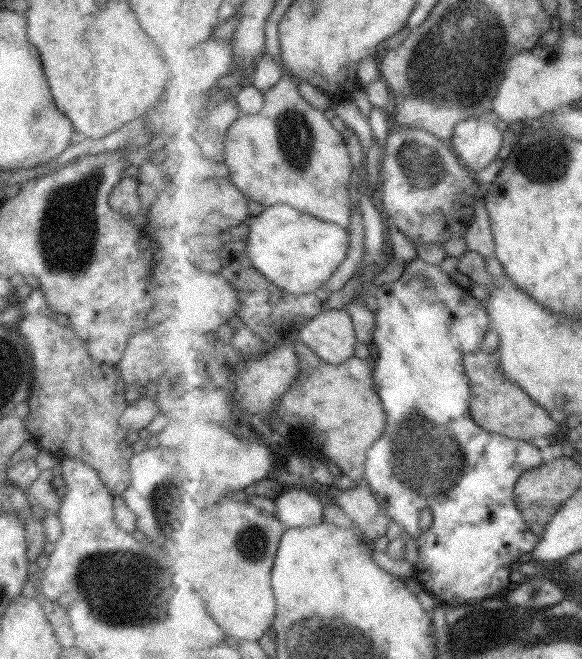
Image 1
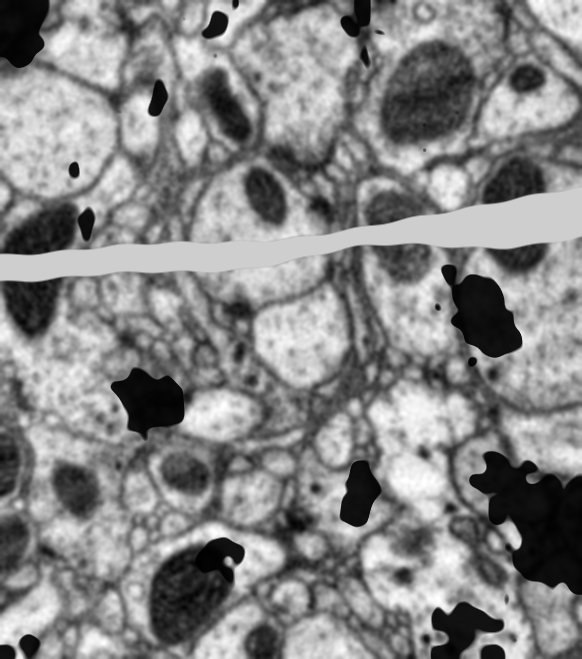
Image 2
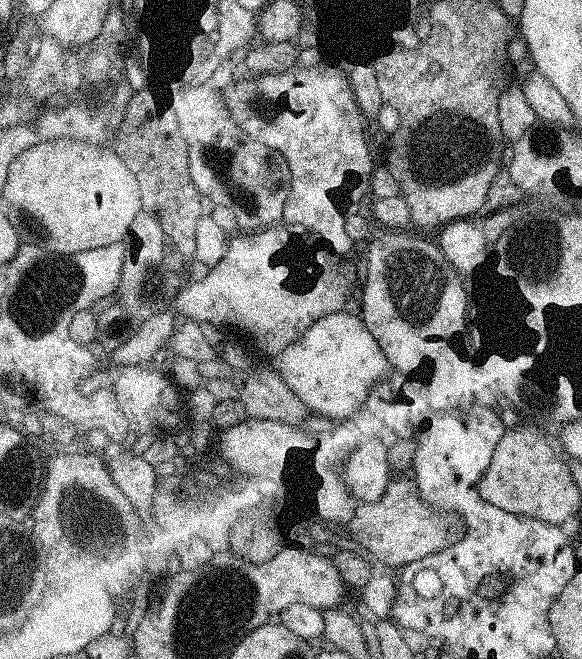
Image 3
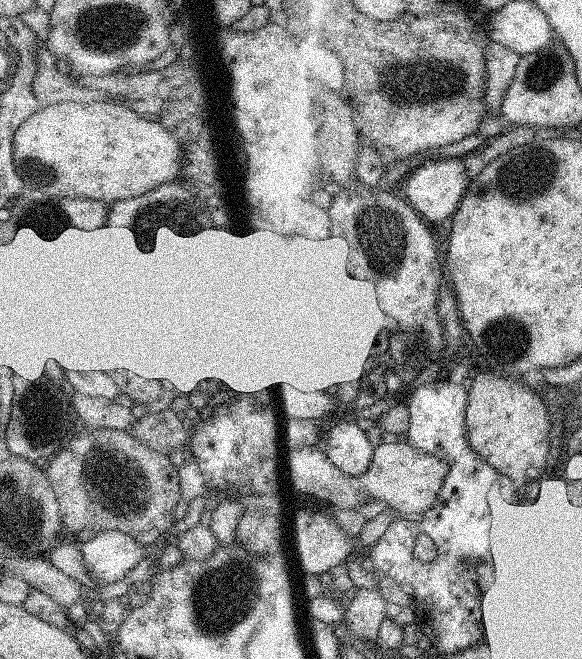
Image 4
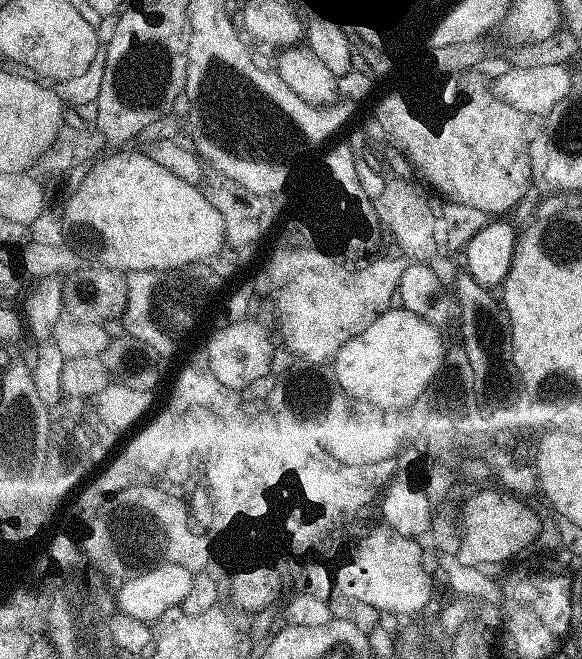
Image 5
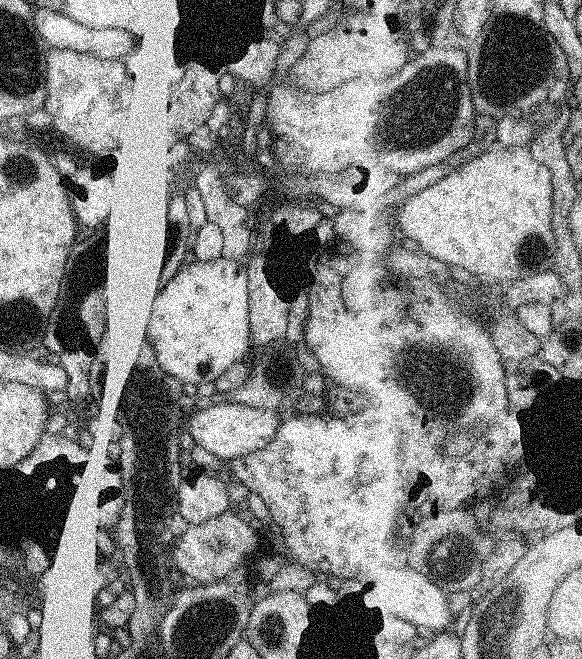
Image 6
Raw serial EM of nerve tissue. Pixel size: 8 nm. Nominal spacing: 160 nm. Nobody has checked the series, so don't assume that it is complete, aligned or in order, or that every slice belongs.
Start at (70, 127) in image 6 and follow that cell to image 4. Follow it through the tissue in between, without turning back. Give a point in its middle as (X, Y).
(410, 82)

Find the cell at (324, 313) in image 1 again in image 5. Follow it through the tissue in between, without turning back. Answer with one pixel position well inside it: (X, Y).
(408, 508)

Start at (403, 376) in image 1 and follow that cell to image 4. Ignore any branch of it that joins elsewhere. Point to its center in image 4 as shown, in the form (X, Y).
(475, 523)

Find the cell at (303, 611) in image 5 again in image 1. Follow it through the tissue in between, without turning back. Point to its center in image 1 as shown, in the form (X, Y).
(296, 509)

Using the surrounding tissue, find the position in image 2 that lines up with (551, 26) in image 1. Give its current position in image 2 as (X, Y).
(514, 54)

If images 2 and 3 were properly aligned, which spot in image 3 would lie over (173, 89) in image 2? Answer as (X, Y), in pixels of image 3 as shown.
(185, 162)

